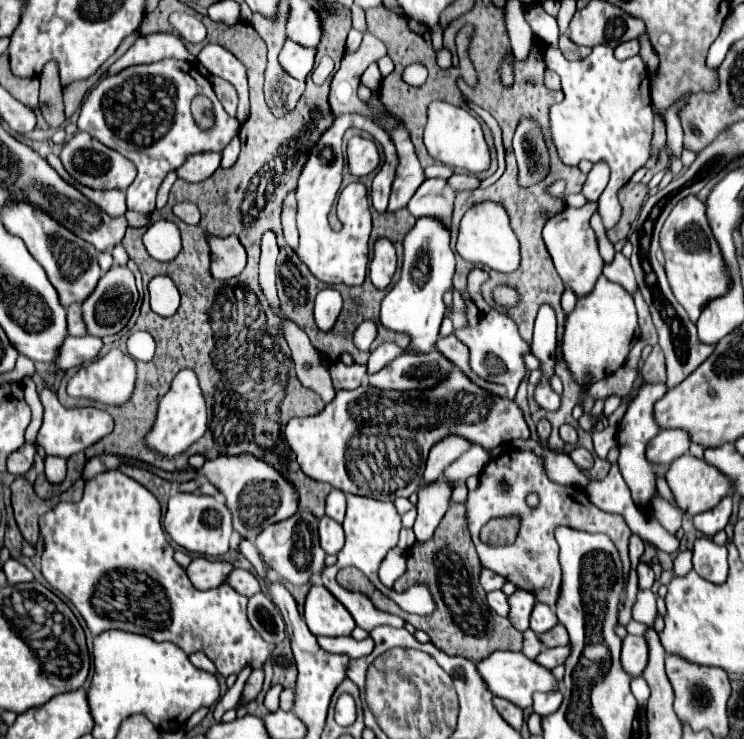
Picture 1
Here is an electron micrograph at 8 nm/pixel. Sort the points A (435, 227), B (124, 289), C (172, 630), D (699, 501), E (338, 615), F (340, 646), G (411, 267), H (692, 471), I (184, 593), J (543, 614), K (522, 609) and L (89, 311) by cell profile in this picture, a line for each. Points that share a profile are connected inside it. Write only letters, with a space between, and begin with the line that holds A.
A G
B L
C I
D H
E
F
J
K

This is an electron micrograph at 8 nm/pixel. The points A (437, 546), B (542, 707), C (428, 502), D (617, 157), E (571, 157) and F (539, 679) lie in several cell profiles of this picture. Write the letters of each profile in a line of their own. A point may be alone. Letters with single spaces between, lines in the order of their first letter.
A
B
C
D E
F

